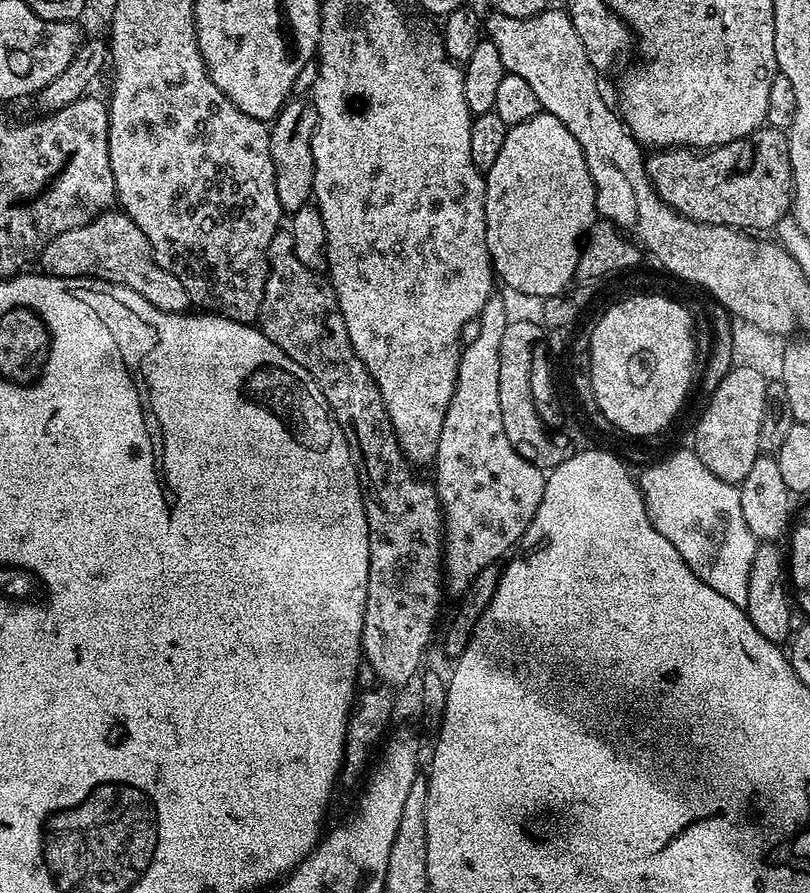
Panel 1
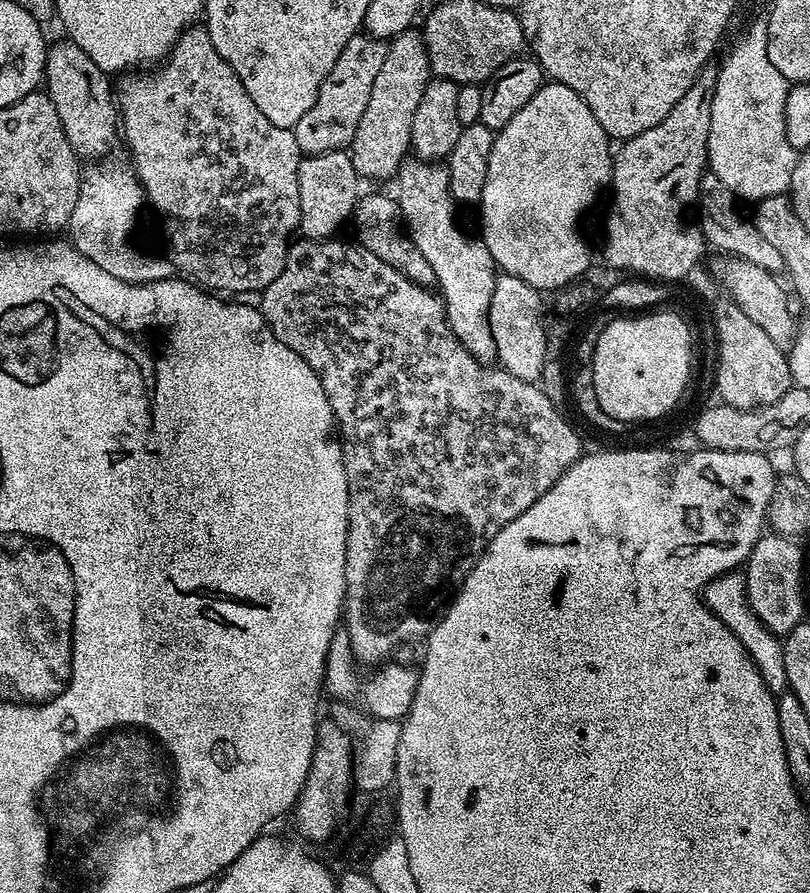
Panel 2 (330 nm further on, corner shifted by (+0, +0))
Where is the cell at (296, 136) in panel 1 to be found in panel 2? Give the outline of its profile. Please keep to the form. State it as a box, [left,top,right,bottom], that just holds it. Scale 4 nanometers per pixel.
[292,34,388,156]

